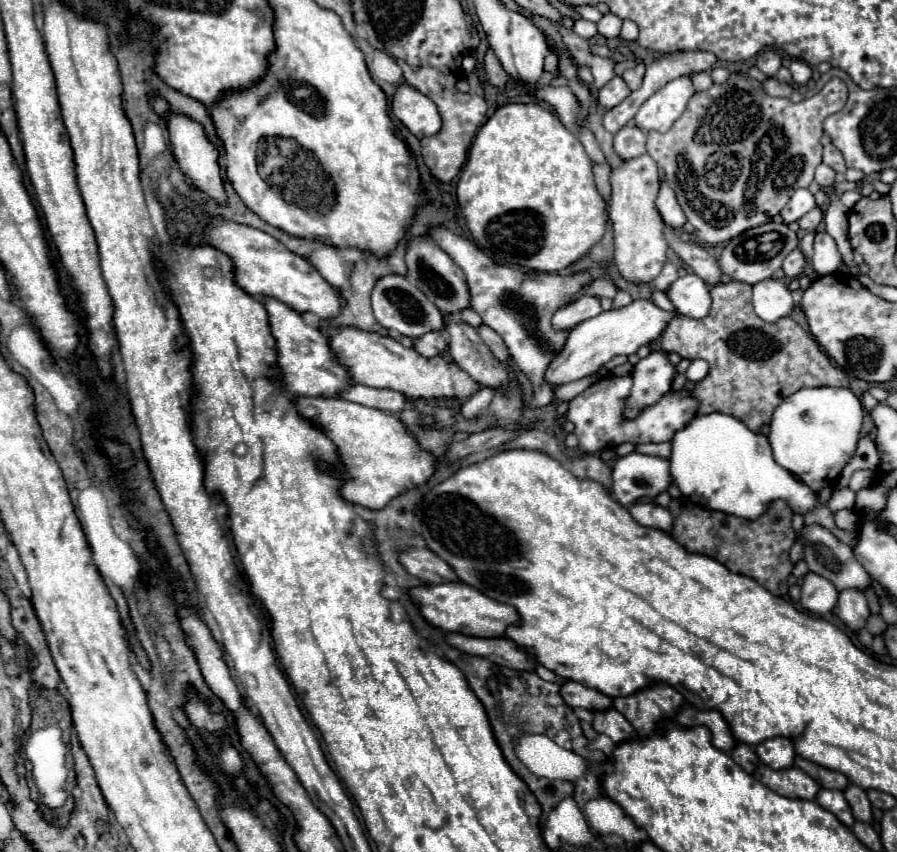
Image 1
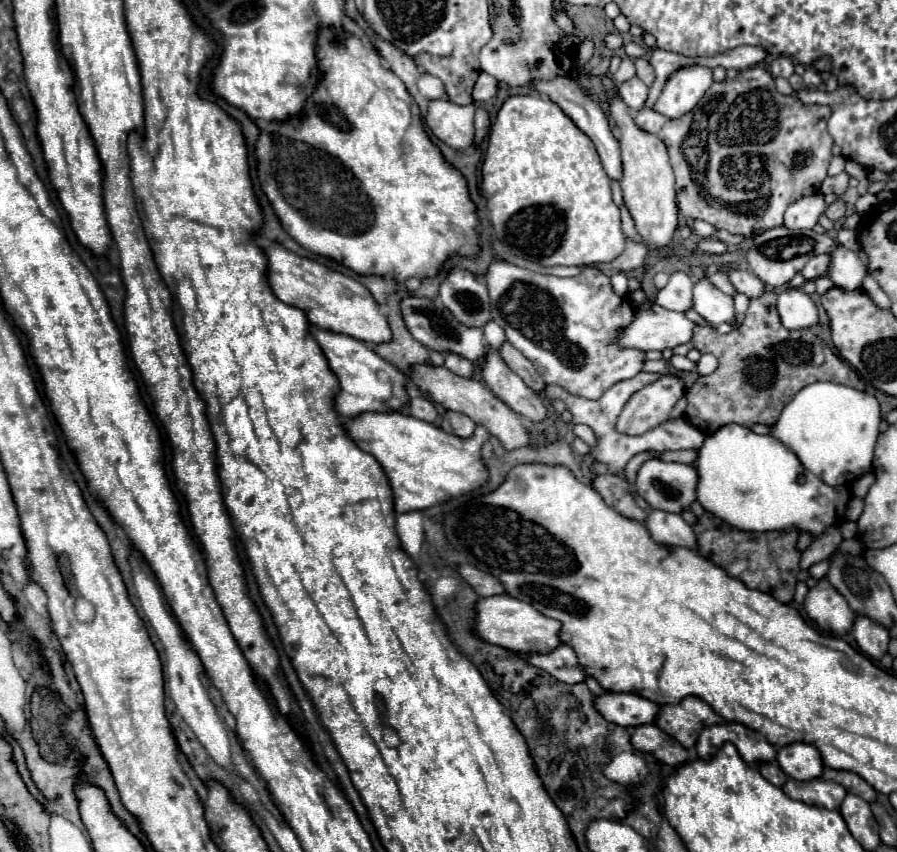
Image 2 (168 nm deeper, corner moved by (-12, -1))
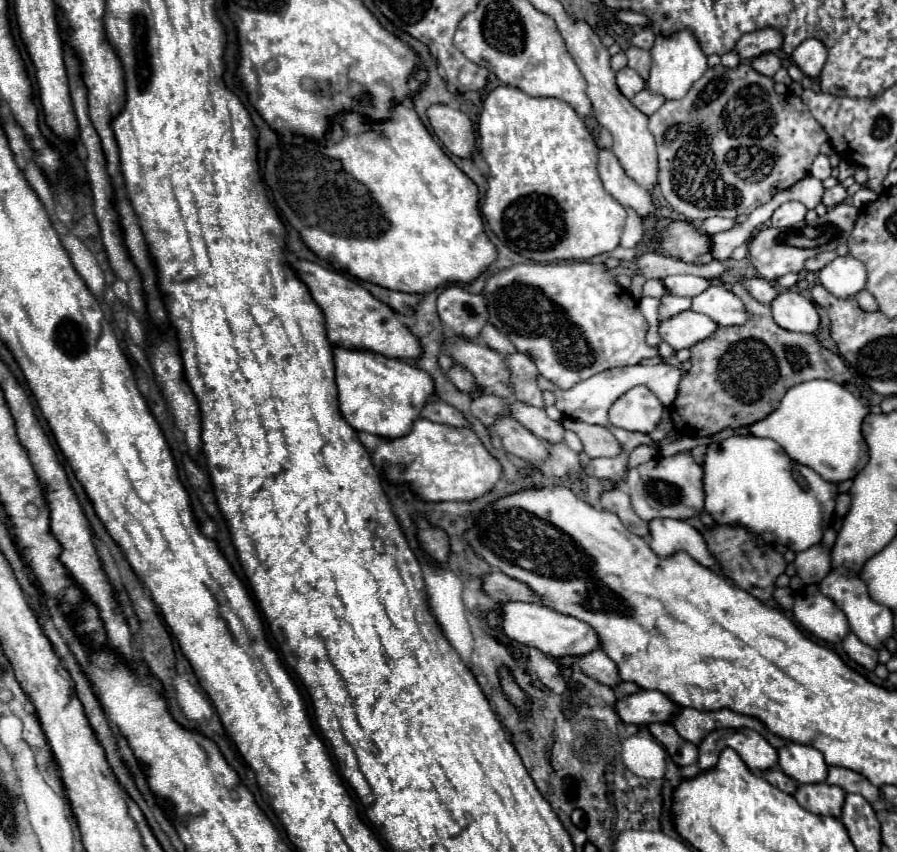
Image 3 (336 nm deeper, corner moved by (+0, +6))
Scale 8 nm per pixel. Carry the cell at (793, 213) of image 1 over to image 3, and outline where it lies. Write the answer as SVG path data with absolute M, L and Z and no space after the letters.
M785 202L773 212L771 224L775 228L789 228L805 220L805 214L807 214L807 208L801 206L801 202Z

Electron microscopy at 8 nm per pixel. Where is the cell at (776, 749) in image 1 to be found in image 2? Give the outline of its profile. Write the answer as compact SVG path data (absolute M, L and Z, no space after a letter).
M793 743L777 751L779 767L797 781L813 781L823 773L823 759L815 745Z

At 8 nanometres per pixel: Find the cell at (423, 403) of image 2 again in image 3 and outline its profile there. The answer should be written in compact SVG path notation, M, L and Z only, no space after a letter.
M429 400L423 410L421 410L421 416L431 420L431 422L439 422L439 424L449 424L449 426L469 426L465 416L461 412L457 412L453 406L441 402L441 400Z

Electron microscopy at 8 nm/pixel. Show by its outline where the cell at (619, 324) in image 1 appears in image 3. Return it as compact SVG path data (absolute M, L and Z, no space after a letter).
M685 310L681 314L675 314L673 318L667 318L665 322L659 322L657 330L661 340L665 340L673 350L681 350L705 340L715 332L715 328L717 324L705 314Z

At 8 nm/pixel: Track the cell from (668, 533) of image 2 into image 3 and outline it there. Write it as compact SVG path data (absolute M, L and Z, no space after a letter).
M653 518L647 522L647 526L649 526L647 542L657 556L671 556L679 550L685 550L699 564L715 568L715 560L711 558L703 536L685 520Z

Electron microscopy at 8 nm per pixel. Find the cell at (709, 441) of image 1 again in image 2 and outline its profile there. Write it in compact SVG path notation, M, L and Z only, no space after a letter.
M725 425L709 435L699 449L695 463L699 473L697 501L729 525L741 531L793 531L801 529L821 535L827 527L843 521L851 491L825 485L817 475L807 471L797 455L771 435L755 435L741 425Z

